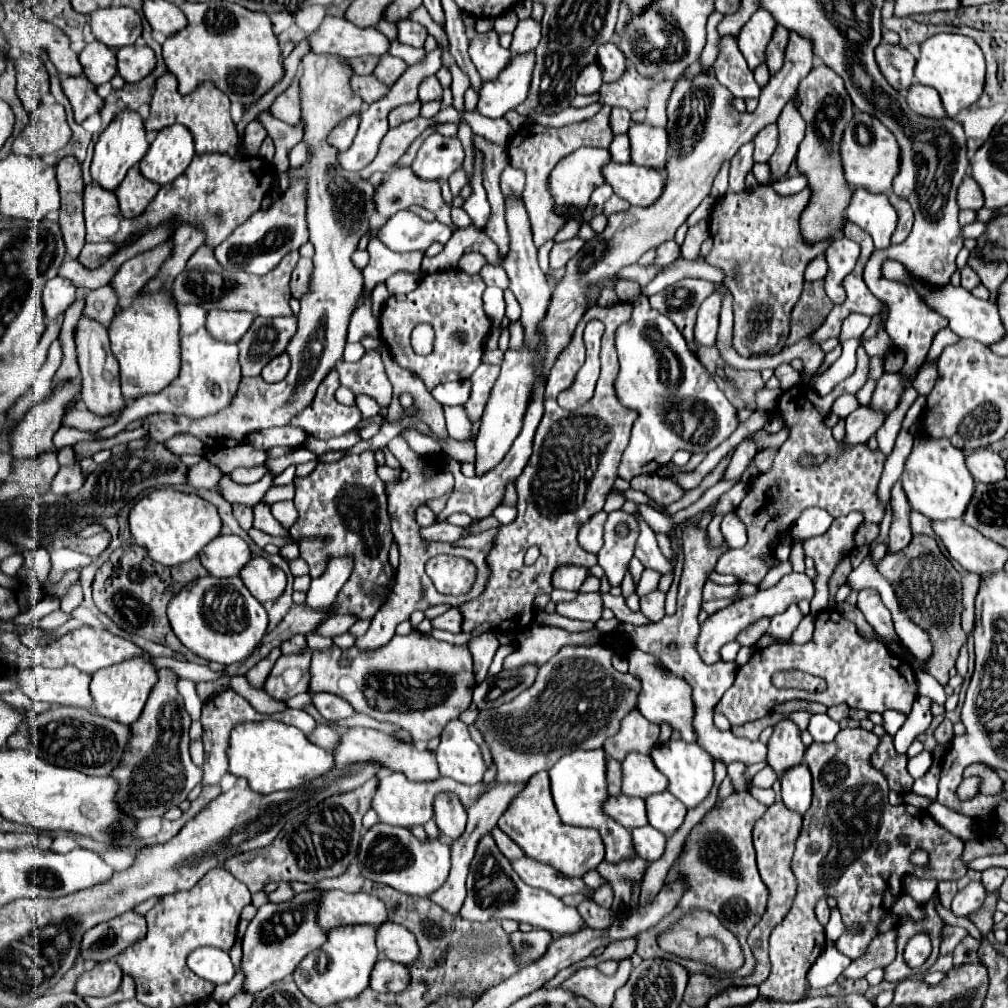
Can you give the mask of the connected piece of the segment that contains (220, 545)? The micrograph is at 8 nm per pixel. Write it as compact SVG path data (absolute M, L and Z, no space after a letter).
M219 535L199 553L199 559L215 577L237 577L241 567L251 561L251 549L237 535Z

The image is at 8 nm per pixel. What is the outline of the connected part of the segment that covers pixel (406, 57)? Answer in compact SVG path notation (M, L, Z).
M391 41L391 49L389 49L391 55L395 57L401 57L409 67L413 67L415 63L421 63L423 57L427 55L425 49L415 49L415 47L409 47L409 45L403 45L399 41Z

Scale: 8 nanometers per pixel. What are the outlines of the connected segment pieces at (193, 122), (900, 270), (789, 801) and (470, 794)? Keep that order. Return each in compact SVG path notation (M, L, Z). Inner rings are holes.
M165 73L163 77L157 79L155 93L151 99L151 113L149 113L149 119L145 121L145 131L147 131L147 137L153 139L153 135L165 127L165 121L175 121L175 123L185 125L193 133L195 151L199 155L233 153L239 143L239 135L235 129L235 123L231 121L230 106L229 97L223 91L219 91L219 87L215 87L213 83L209 83L209 81L201 83L193 93L181 95L177 91L175 75Z
M885 259L883 263L883 277L885 279L891 279L891 281L897 281L897 283L903 283L903 285L909 285L913 287L919 297L933 309L937 311L939 315L943 315L947 321L949 321L949 327L959 335L959 337L971 337L971 339L977 339L981 341L983 345L991 345L995 341L999 341L1001 337L1005 337L1005 329L1001 325L1001 319L999 319L999 313L997 313L997 305L991 303L991 301L983 301L983 299L977 299L973 297L967 289L963 287L953 287L951 283L949 285L943 285L941 289L939 287L931 287L929 283L923 283L921 279L915 279L913 275L909 275L911 271L907 271L907 267L903 267L903 263L899 261L893 261L893 259Z
M805 763L791 767L783 777L783 803L787 809L805 815L813 801L813 787L811 787L811 773Z
M389 773L389 775L383 775L379 779L379 787L377 787L377 793L373 797L373 803L371 807L377 811L379 819L383 823L389 823L389 825L399 825L399 827L415 827L415 825L425 825L429 819L433 819L433 803L435 803L435 795L439 793L455 793L459 797L459 801L467 807L471 805L483 791L489 791L497 781L493 779L491 783L479 783L479 785L461 785L461 783L455 783L453 779L447 779L447 777L441 777L437 781L429 781L429 783L415 783L415 781L409 781L405 775L401 773Z

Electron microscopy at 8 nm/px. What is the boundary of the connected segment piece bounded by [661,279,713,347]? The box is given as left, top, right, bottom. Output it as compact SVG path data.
M681 279L661 293L663 313L677 325L677 329L683 333L691 347L697 309L711 293L713 283L705 279Z

